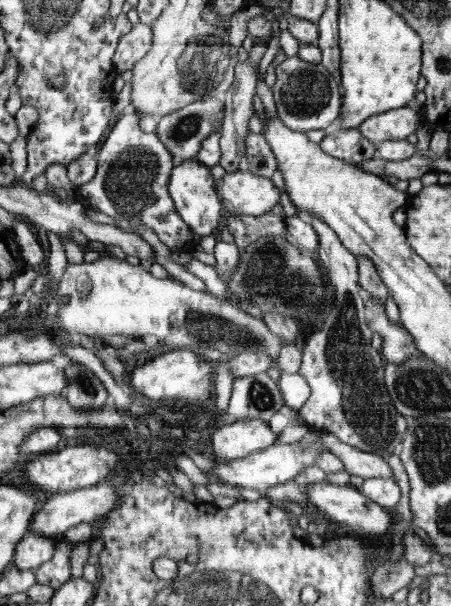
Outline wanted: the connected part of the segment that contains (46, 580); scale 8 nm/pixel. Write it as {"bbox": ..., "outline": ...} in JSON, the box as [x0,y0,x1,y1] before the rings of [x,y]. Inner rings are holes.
{"bbox":[34,542,72,590],"outline":[[[62,542],[50,559],[34,571],[36,584],[51,587],[53,590],[61,588],[67,581],[70,581],[70,549],[72,542]]]}

